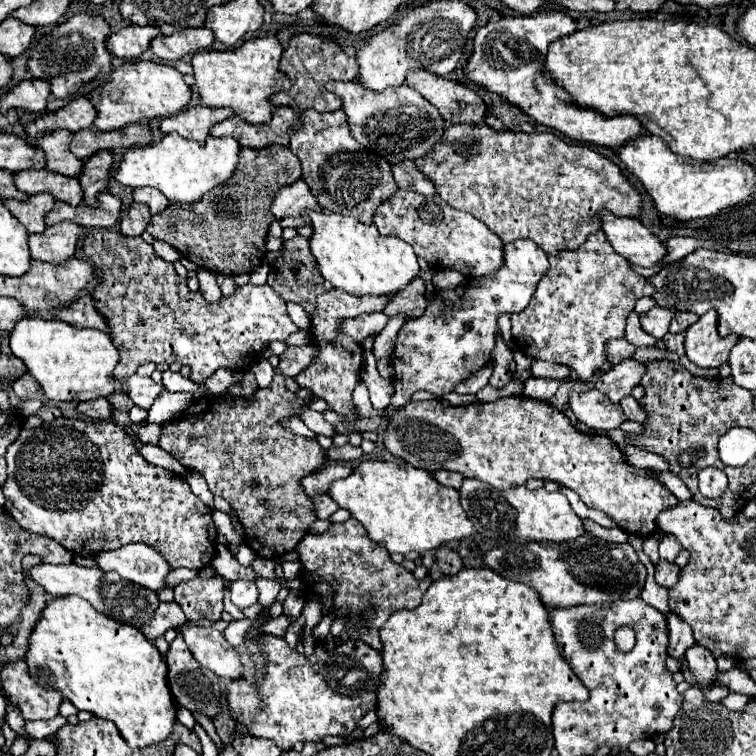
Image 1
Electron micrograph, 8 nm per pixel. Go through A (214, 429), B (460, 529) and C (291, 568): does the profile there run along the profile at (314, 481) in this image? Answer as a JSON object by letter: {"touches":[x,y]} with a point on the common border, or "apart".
{"A":{"touches":[308,475]},"B":{"touches":[342,477]},"C":"apart"}

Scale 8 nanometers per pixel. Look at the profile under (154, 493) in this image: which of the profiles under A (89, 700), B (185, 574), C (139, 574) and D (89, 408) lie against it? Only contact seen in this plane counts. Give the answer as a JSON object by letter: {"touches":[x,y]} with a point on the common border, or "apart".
{"A":"apart","B":{"touches":[186,567]},"C":{"touches":[138,542]},"D":{"touches":[100,419]}}

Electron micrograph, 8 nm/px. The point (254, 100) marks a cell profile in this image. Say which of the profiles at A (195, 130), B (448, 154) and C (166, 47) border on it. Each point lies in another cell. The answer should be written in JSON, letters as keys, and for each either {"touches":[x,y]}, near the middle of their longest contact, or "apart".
{"A":{"touches":[218,107]},"B":"apart","C":{"touches":[199,52]}}

